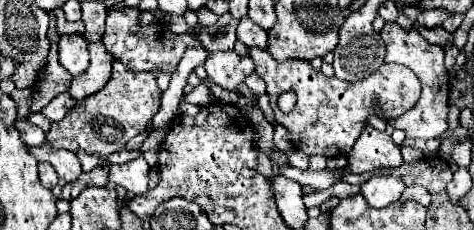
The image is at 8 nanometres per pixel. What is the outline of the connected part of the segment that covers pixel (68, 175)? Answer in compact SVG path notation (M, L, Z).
M49 144L41 148L29 148L29 150L31 154L35 154L37 162L49 162L57 170L59 178L63 178L65 182L75 182L83 172L77 156L69 150L57 150Z

